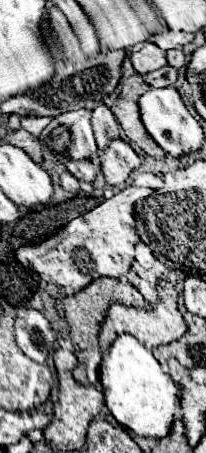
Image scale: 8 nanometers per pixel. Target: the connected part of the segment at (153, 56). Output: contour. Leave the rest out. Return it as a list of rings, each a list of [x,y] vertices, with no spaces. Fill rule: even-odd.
[[[152,42],[136,44],[132,48],[130,60],[132,60],[138,74],[148,74],[148,72],[154,72],[154,70],[168,64],[166,62],[166,52],[162,48],[158,48],[156,44],[152,44]]]

